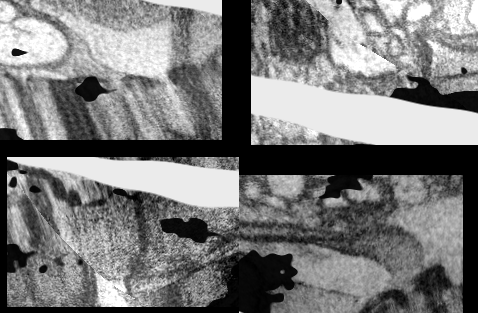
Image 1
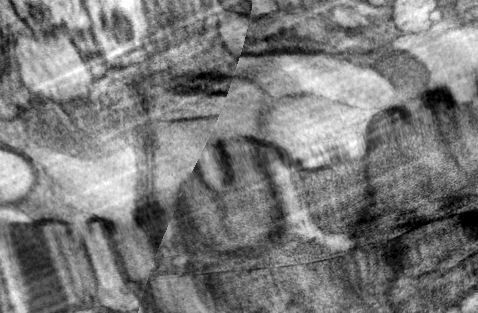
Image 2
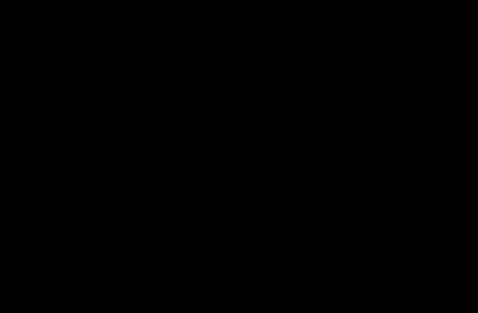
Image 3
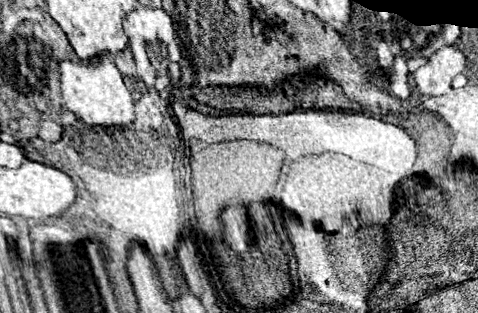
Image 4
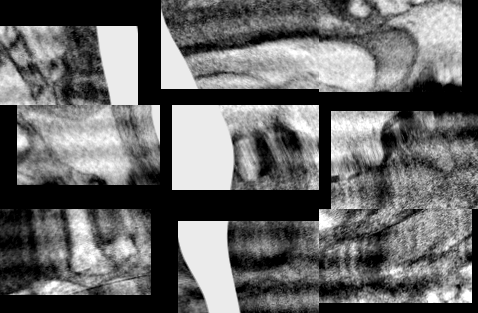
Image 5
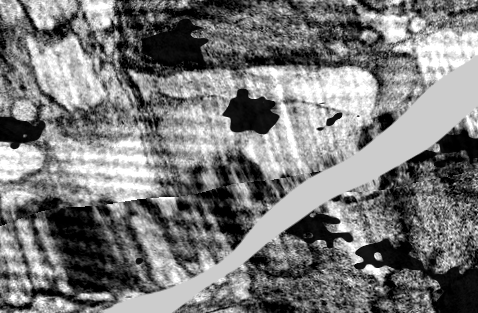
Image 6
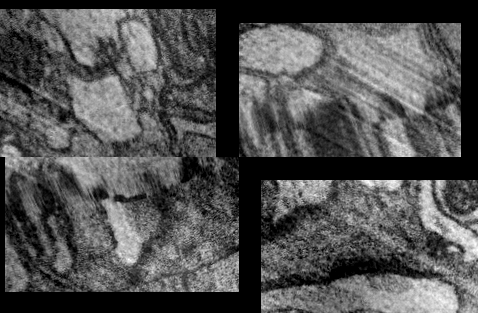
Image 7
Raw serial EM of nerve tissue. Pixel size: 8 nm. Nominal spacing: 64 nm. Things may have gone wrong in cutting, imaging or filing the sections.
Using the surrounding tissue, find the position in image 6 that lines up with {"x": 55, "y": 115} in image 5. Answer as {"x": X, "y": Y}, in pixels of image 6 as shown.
{"x": 79, "y": 143}

